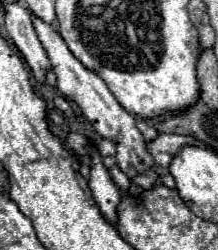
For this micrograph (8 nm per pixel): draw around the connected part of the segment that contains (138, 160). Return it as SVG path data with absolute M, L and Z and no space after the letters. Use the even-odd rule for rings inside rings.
M39 17L33 19L33 27L39 35L39 41L43 43L47 55L49 55L49 61L53 65L53 71L57 75L57 87L59 91L73 103L77 103L77 107L81 109L83 117L95 127L95 131L105 137L105 139L111 139L117 147L117 165L121 167L121 171L125 175L139 175L147 169L153 167L153 157L149 155L147 147L145 147L145 139L143 135L139 133L139 129L135 127L135 117L131 113L127 113L119 103L117 99L111 95L111 91L107 89L105 81L89 71L87 67L81 65L81 61L77 61L77 57L69 51L67 43L63 41L63 37L53 29L53 25L41 21Z

